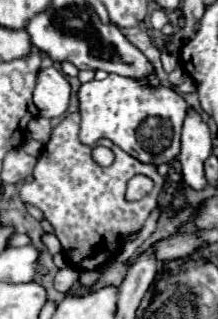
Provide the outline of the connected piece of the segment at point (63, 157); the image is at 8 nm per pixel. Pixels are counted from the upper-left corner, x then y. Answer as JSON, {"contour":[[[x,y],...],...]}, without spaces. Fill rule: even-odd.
{"contour":[[[68,114],[50,132],[50,138],[44,144],[38,156],[38,164],[34,168],[34,182],[24,184],[20,188],[20,198],[22,202],[36,206],[44,212],[46,220],[54,226],[68,260],[74,266],[80,266],[84,258],[94,258],[92,260],[96,262],[92,264],[94,268],[82,268],[82,270],[96,270],[98,266],[102,266],[102,262],[106,262],[118,252],[120,240],[124,236],[142,228],[144,220],[158,204],[156,200],[164,188],[164,176],[158,174],[158,168],[154,164],[138,162],[136,158],[132,158],[106,138],[102,138],[102,142],[96,142],[94,146],[82,144],[78,138],[78,130],[80,130],[78,114]],[[96,146],[108,146],[114,152],[114,162],[108,168],[102,168],[92,160],[92,150]],[[136,174],[150,176],[154,180],[154,190],[146,194],[140,202],[126,202],[124,198],[126,184]],[[100,244],[106,254],[104,260],[96,258],[96,248]]]}

